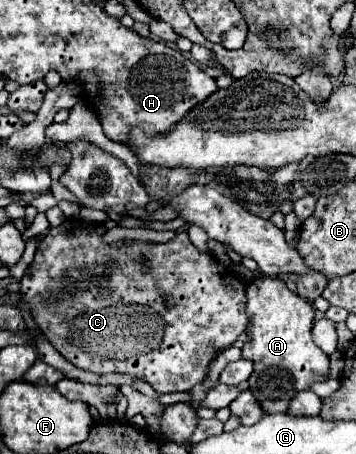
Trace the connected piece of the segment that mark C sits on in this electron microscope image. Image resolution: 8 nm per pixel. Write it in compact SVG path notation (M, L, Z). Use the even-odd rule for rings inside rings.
M67 219L67 223L59 225L59 227L51 227L49 233L45 235L45 239L39 243L37 251L35 251L35 259L33 263L27 267L25 275L23 275L23 295L19 295L19 301L17 305L25 305L29 307L37 327L45 333L45 337L49 339L49 343L67 359L71 361L75 367L79 369L85 369L85 371L93 371L93 373L125 373L125 375L133 375L137 379L143 379L147 381L159 395L163 393L173 393L173 391L189 391L193 389L195 385L203 383L209 375L209 365L211 361L227 347L231 347L237 337L247 329L247 313L245 313L245 303L247 303L247 297L245 297L245 289L247 289L247 283L241 281L233 271L229 271L225 265L221 265L213 255L205 255L205 253L199 253L197 247L189 241L187 233L181 231L177 233L171 241L167 243L149 243L149 241L121 239L113 243L105 243L103 237L105 237L107 229L103 229L101 225L85 225L85 223L79 223L75 219ZM147 263L147 271L143 271ZM71 269L85 269L89 271L91 275L87 279L81 279L81 281L73 281L71 283L71 291L67 291L63 285L63 279L65 279L65 273L69 273ZM105 281L107 285L101 287L99 283Z

